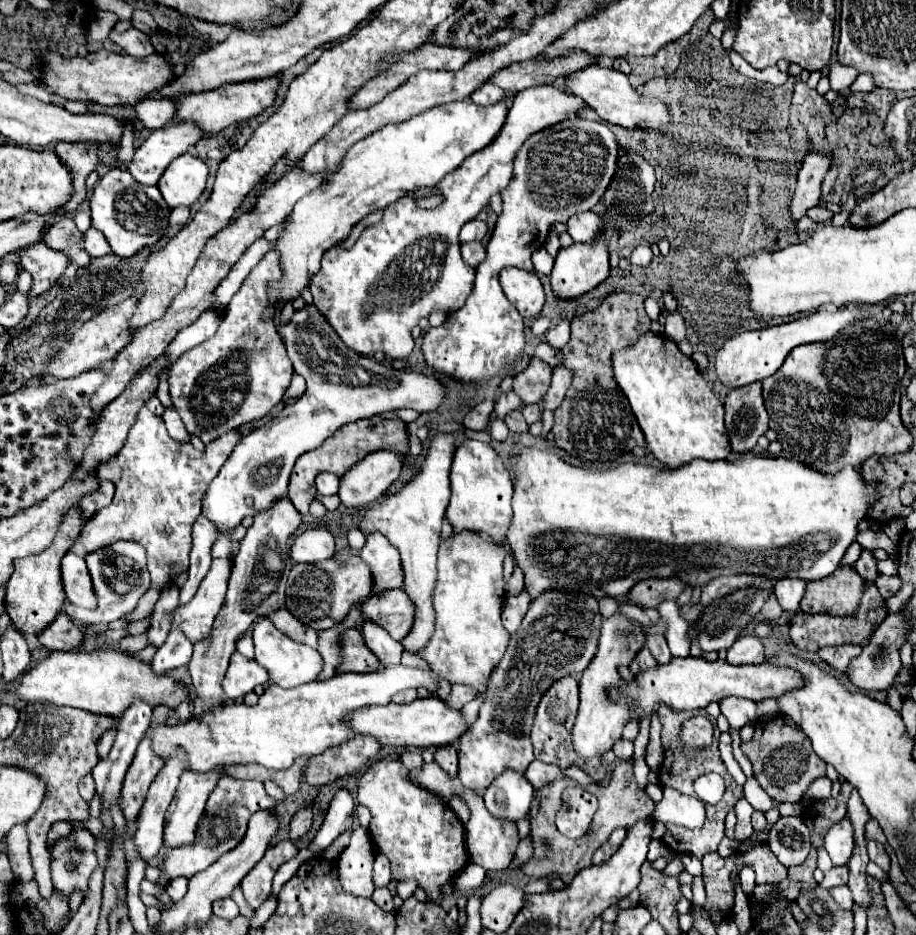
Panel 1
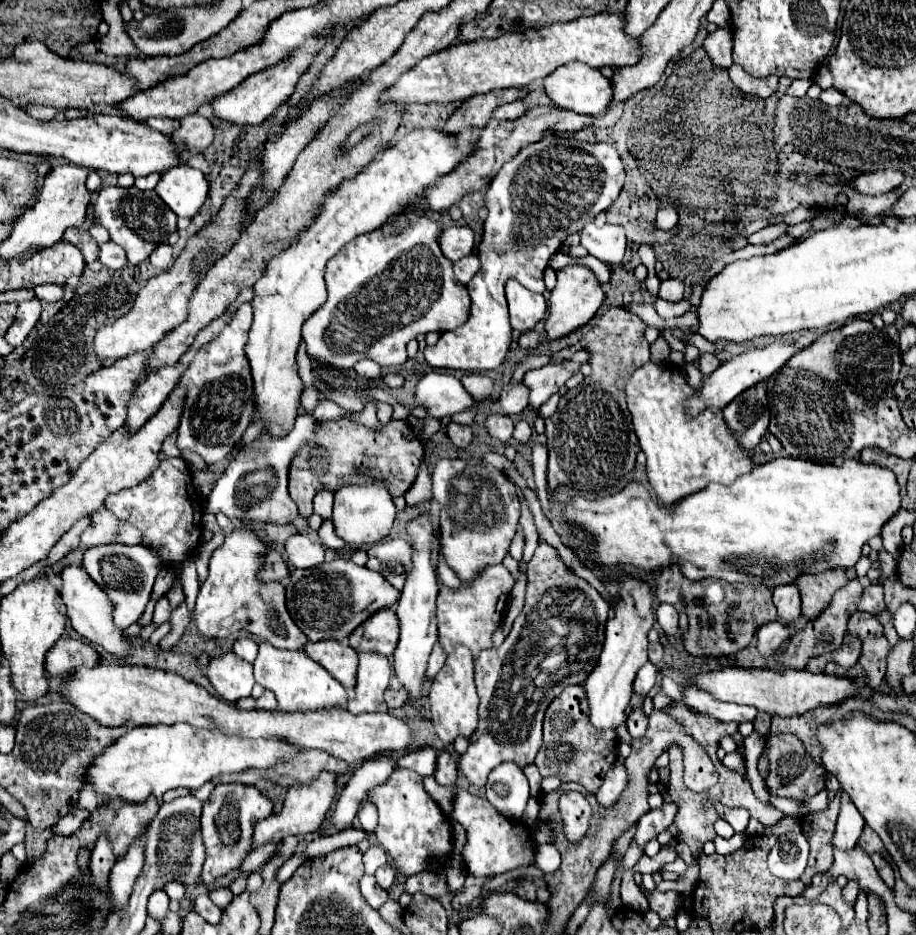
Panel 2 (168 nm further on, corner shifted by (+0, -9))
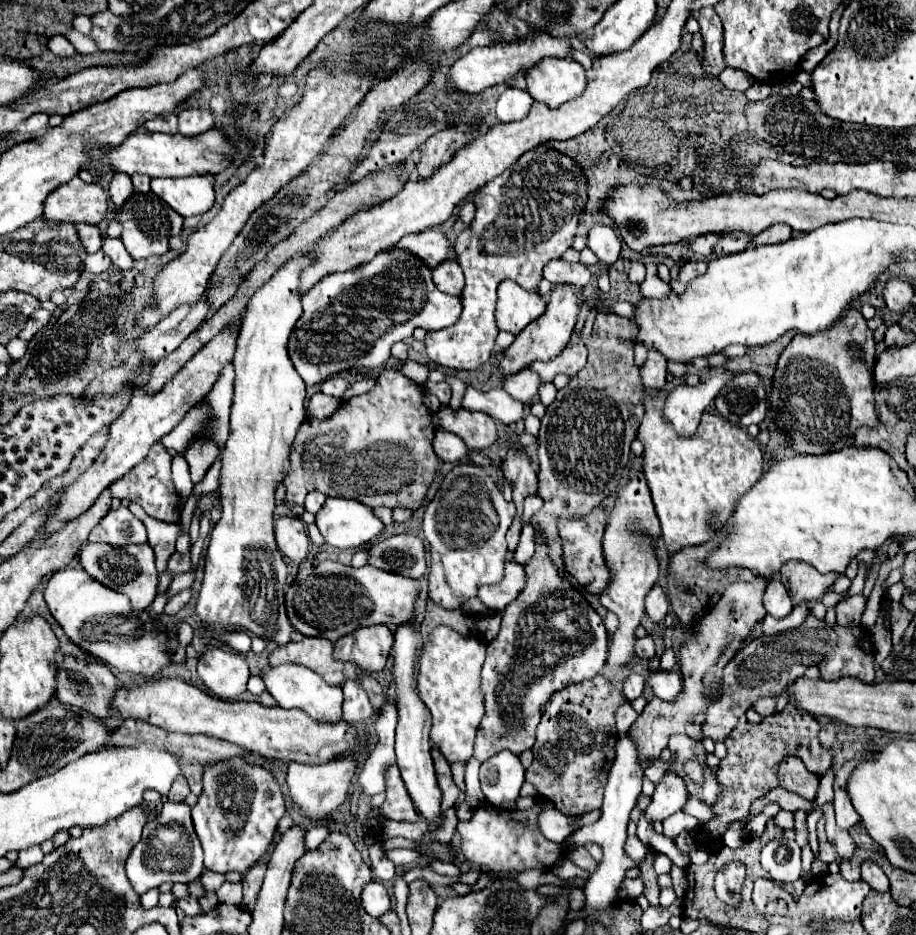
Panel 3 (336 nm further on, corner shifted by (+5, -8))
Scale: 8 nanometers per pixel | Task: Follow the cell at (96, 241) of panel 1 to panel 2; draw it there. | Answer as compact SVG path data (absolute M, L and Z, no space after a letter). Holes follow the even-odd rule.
M107 241L99 247L99 261L107 269L123 269L127 259L125 259L125 249L113 241Z

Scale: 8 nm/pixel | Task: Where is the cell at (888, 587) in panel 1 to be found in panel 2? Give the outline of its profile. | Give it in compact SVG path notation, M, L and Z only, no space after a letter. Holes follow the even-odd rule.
M869 585L863 595L861 595L861 603L857 605L857 611L865 611L871 615L877 615L885 609L883 603L883 585Z

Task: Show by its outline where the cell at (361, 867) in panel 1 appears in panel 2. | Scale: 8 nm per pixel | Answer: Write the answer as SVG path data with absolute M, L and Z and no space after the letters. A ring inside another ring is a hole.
M363 875L361 879L361 893L365 897L365 901L373 907L373 909L379 909L389 897L387 897L387 891L381 889L375 881L373 875Z

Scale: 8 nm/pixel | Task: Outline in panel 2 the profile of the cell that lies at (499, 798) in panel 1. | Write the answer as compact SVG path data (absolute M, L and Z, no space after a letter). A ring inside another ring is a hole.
M515 763L497 765L487 779L489 803L507 819L519 819L529 801L529 781Z

